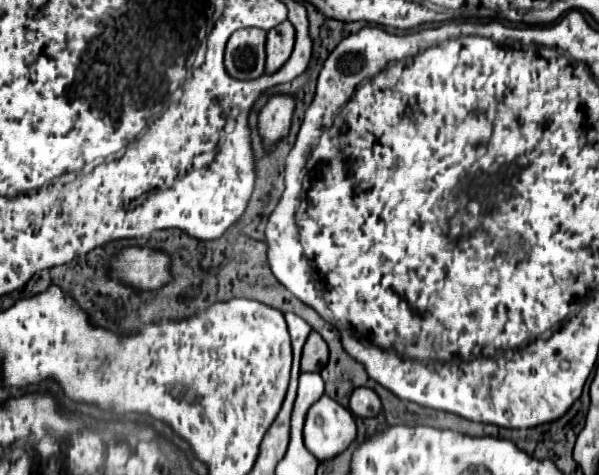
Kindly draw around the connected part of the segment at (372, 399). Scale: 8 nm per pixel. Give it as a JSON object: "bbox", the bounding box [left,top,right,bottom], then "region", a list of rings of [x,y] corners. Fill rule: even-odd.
{"bbox":[348,388,382,418],"region":[[[356,388],[350,396],[350,402],[348,402],[348,408],[354,416],[360,416],[360,418],[370,418],[370,416],[376,416],[382,408],[380,404],[380,398],[374,390],[370,388]]]}

